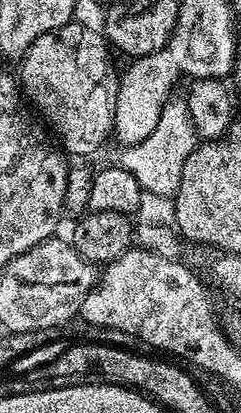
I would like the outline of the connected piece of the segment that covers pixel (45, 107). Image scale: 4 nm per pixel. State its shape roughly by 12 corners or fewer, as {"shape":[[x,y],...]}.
{"shape":[[74,19],[20,58],[24,96],[66,154],[113,133],[118,78]]}

